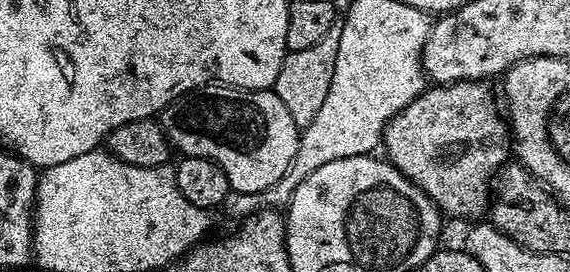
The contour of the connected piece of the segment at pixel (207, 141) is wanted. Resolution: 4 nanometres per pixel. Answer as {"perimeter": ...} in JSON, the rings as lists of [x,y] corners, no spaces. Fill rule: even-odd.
{"perimeter":[[[211,83],[167,105],[160,114],[160,124],[171,146],[179,154],[188,157],[207,157],[226,173],[231,190],[255,195],[272,187],[290,170],[292,159],[298,150],[300,128],[290,118],[289,111],[273,88],[231,89],[228,85]]]}

